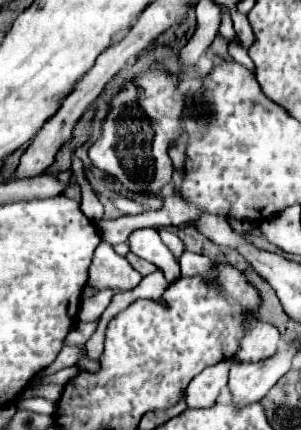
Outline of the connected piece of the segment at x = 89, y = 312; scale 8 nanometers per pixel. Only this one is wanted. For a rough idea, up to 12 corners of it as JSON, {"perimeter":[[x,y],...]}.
{"perimeter":[[112,291],[84,297],[78,321],[98,321],[112,303]]}

